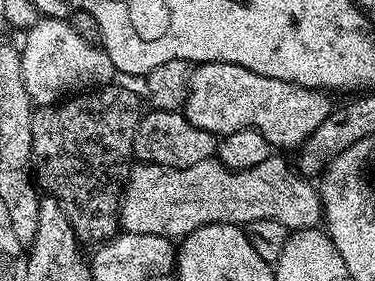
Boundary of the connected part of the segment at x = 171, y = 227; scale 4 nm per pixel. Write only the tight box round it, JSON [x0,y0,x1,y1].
[119,156,323,240]

